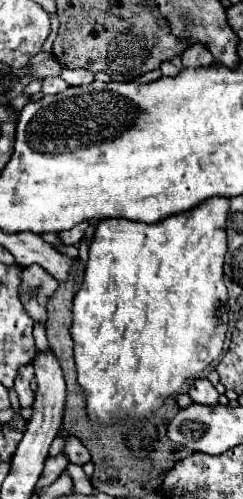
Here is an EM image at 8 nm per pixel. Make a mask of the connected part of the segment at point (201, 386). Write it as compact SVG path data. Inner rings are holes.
M197 378L189 388L189 396L197 404L217 404L219 392L207 378Z

